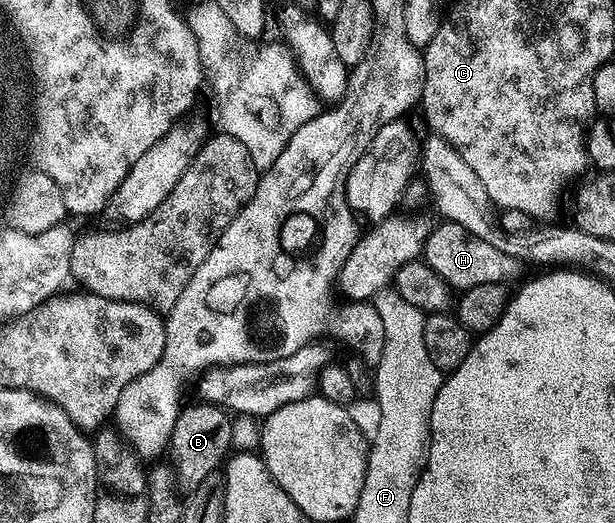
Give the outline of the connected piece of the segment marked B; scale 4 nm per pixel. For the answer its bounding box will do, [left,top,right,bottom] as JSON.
[169,402,233,490]

